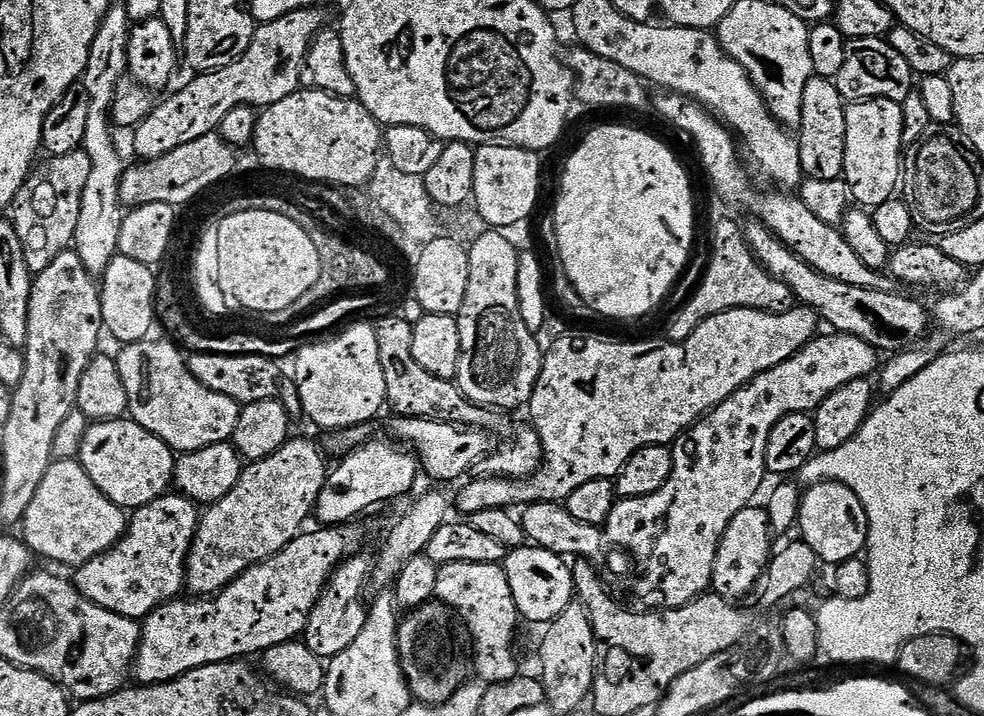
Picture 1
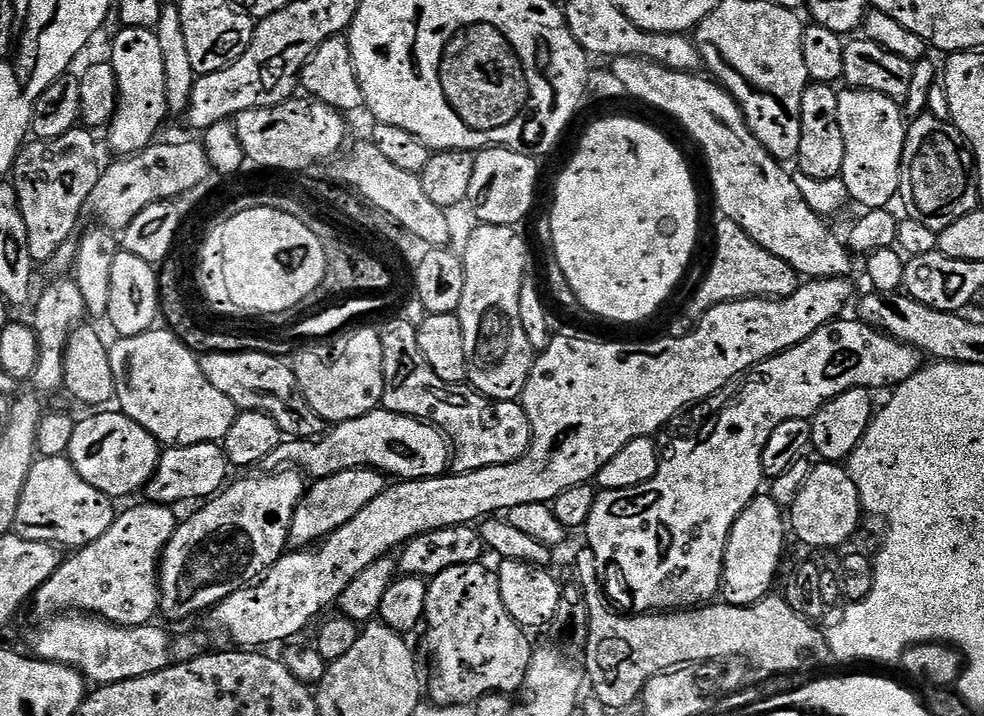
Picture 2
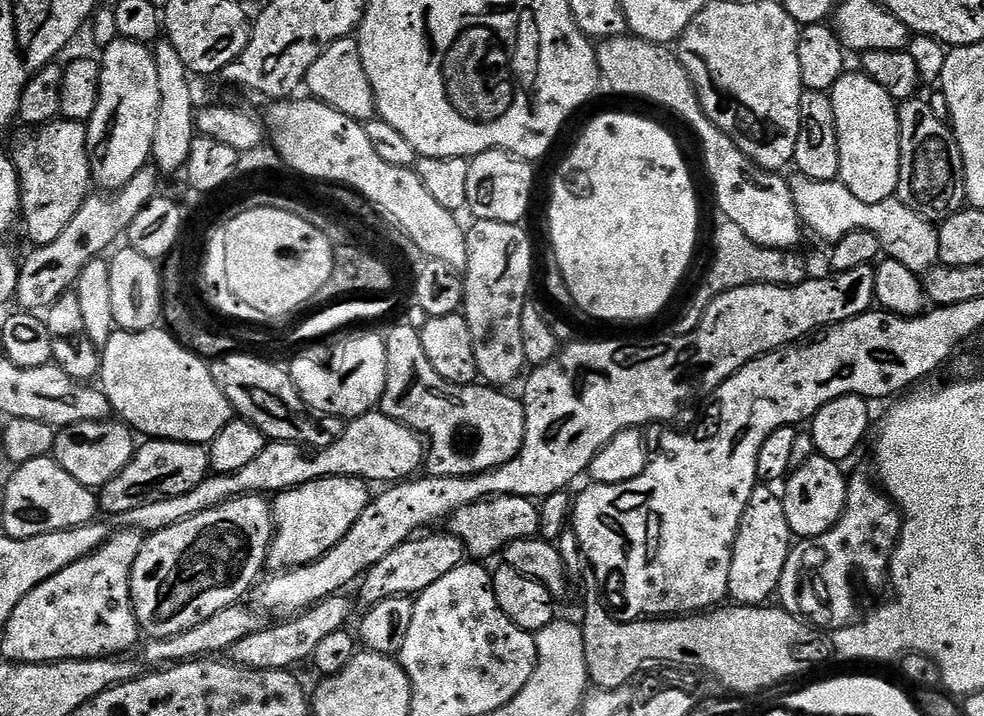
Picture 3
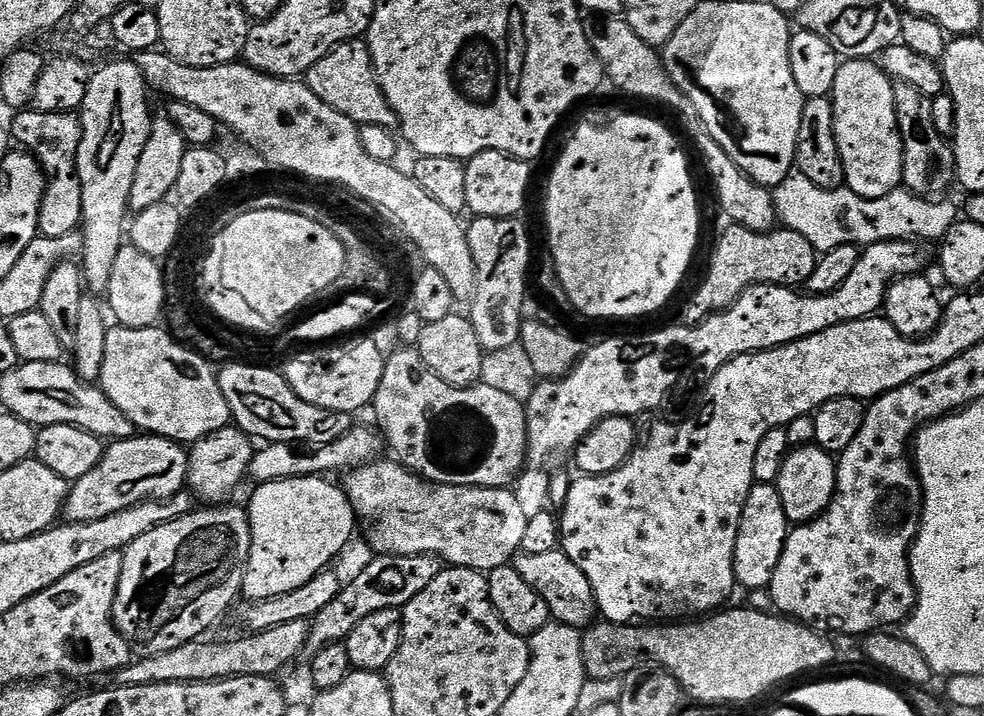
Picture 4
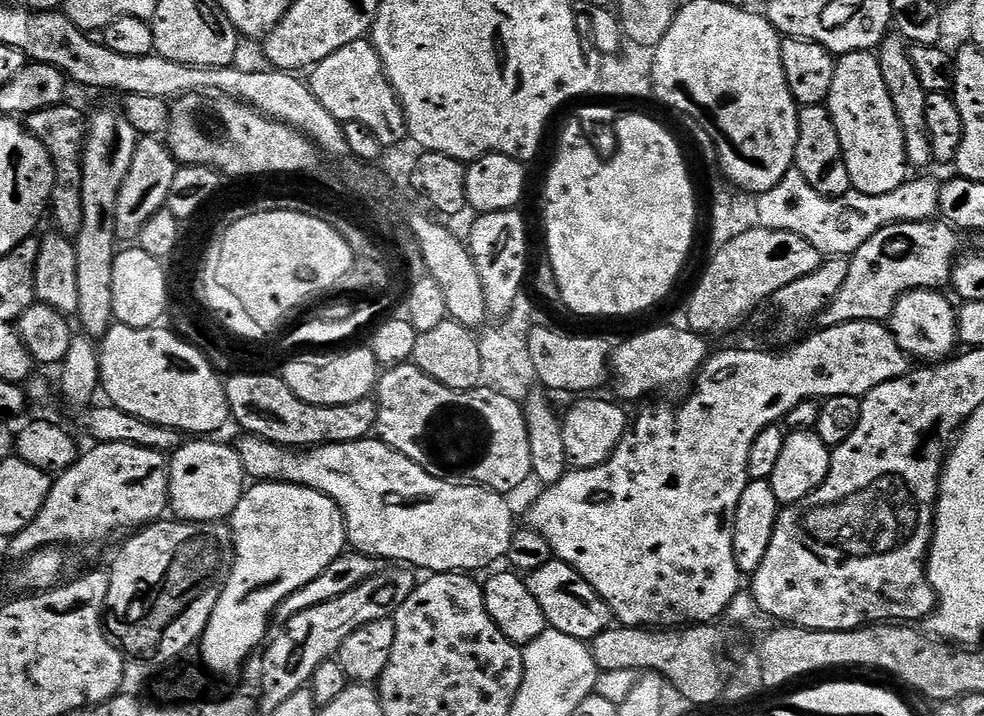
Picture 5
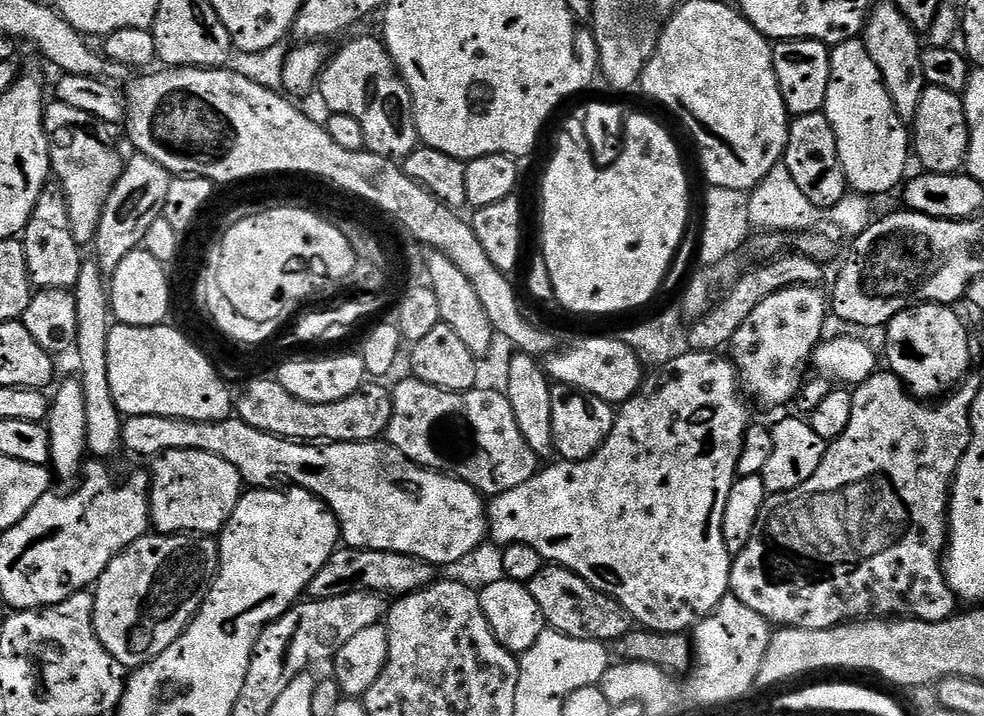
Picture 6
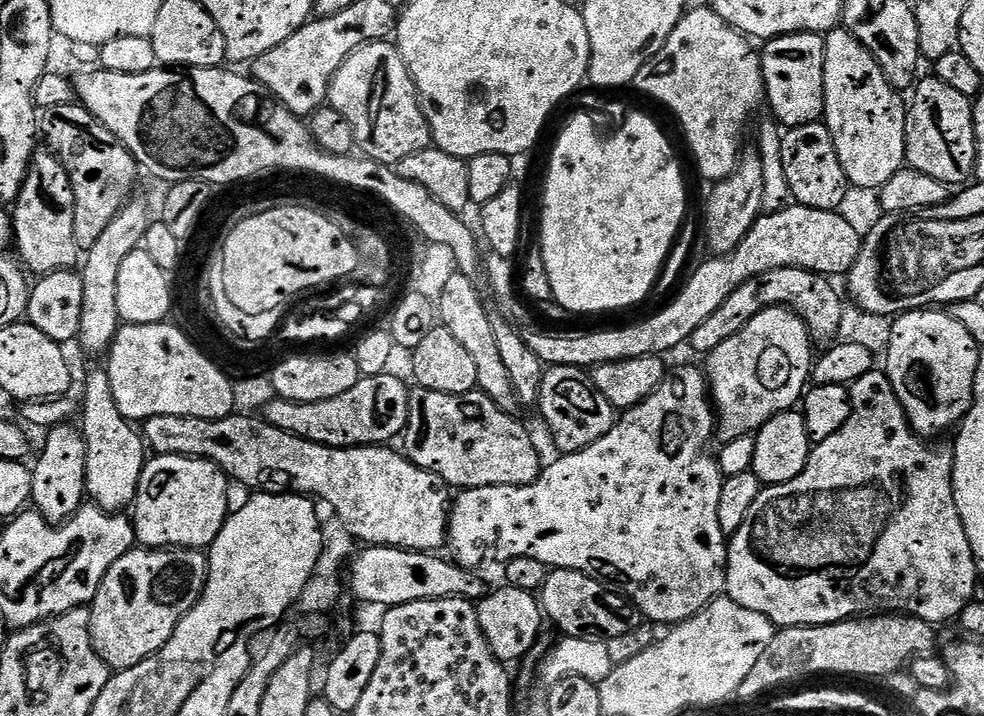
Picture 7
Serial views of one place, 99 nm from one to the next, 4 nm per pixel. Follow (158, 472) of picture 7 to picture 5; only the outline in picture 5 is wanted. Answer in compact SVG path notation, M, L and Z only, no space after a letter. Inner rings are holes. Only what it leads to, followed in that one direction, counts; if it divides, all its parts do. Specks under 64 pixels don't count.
M192 438L171 453L168 462L168 507L178 520L224 522L232 515L246 491L242 458L231 443L219 444L216 438Z

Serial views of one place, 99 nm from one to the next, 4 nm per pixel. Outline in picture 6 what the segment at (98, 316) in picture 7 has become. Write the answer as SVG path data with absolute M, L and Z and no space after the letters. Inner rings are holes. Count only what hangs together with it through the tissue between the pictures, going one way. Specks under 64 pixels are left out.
M139 154L127 157L124 172L118 178L114 190L110 190L110 198L106 198L106 206L98 222L94 259L101 272L115 272L118 266L122 266L122 258L126 258L126 254L137 251L143 245L146 230L150 230L150 225L163 217L166 194L170 194L173 179L172 173L150 158Z

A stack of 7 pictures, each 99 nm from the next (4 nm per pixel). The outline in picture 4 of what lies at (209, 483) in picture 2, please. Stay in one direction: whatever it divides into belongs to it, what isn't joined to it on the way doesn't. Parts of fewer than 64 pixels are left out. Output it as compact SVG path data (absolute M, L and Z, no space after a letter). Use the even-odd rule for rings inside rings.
M137 434L128 440L113 440L105 447L104 456L90 470L90 474L82 474L69 487L68 502L64 505L63 519L69 524L74 522L94 522L98 518L110 518L118 510L126 510L130 506L140 504L144 500L165 500L174 494L185 491L188 483L189 449L183 443L168 440L164 436Z

